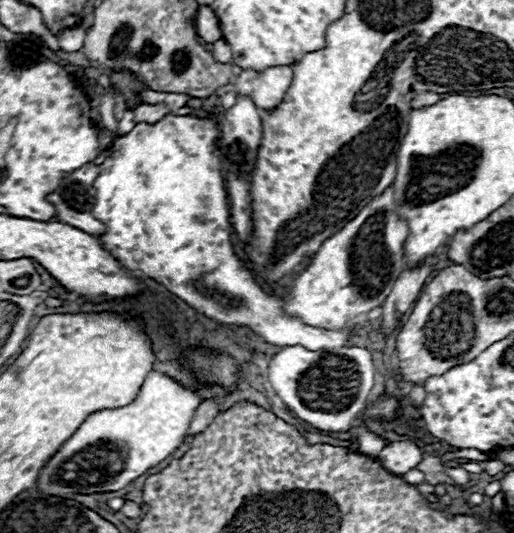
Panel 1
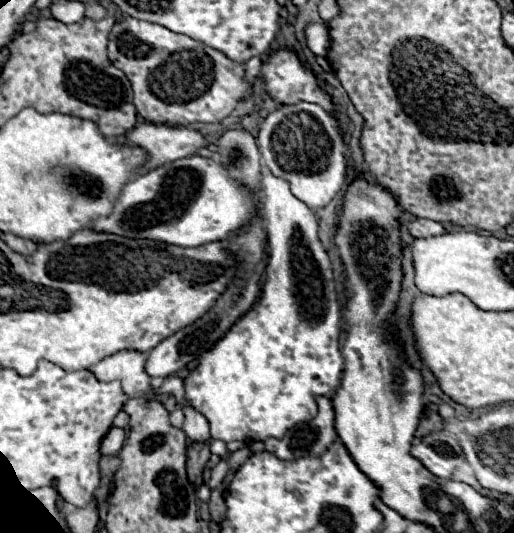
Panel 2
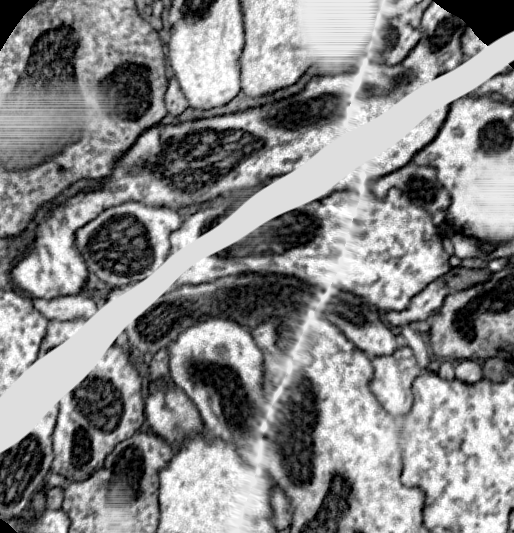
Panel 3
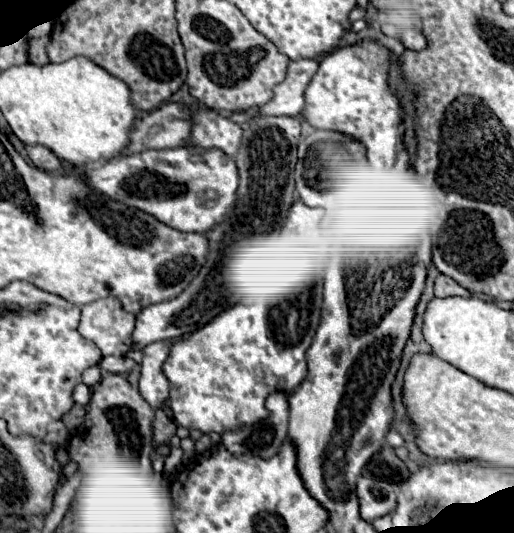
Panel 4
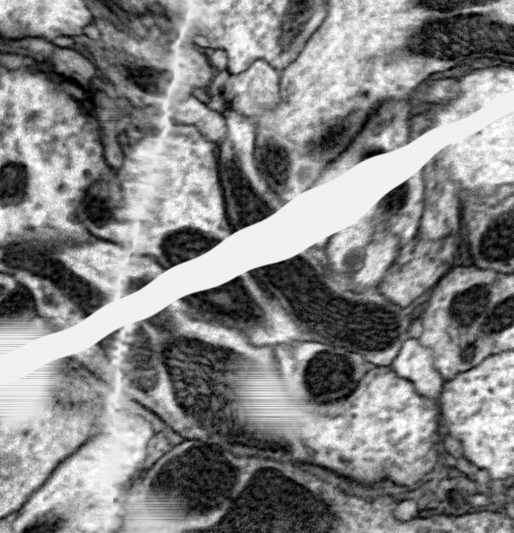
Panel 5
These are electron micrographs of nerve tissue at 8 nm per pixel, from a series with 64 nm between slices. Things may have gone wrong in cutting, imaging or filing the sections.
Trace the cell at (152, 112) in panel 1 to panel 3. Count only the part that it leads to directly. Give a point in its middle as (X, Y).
(428, 300)

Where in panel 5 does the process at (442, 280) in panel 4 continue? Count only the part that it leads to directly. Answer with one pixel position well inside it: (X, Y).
(159, 445)

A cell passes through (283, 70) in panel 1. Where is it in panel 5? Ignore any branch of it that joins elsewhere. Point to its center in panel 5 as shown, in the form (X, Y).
(258, 89)

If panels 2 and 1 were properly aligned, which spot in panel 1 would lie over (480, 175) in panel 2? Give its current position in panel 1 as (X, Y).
(197, 508)

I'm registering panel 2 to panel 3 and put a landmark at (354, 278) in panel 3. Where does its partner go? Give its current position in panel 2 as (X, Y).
(234, 347)

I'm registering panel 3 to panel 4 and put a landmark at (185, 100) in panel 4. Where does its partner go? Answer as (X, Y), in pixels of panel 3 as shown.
(151, 424)

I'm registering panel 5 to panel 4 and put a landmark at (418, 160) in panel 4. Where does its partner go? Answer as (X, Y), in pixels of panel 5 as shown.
(296, 460)

